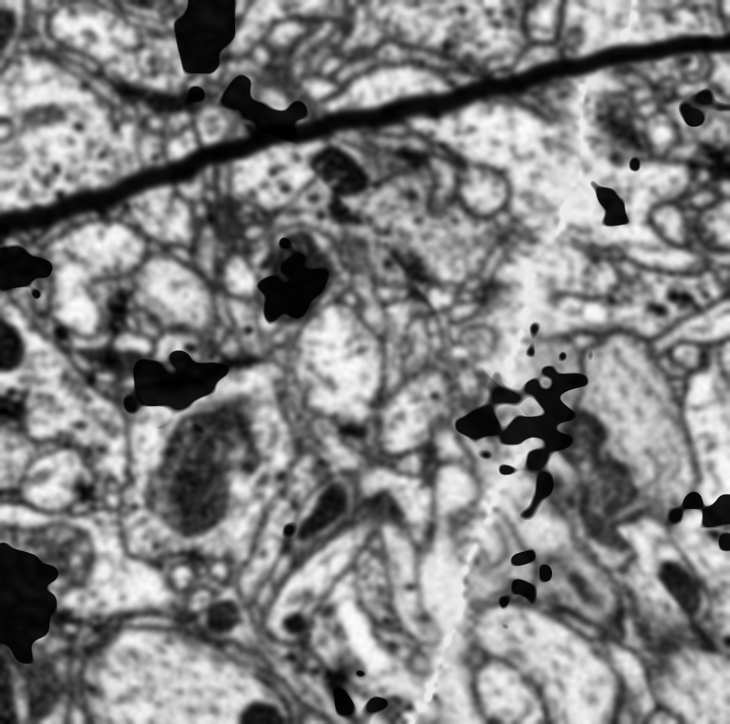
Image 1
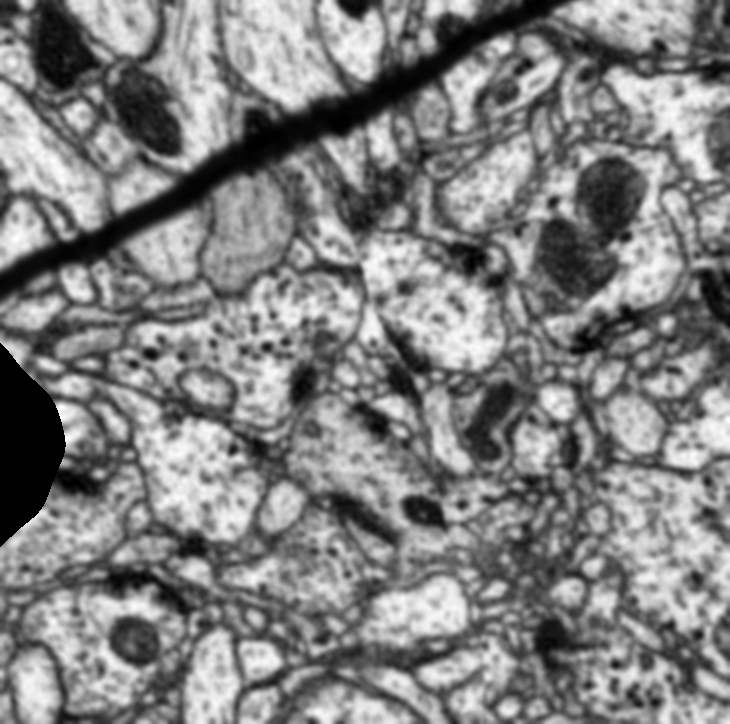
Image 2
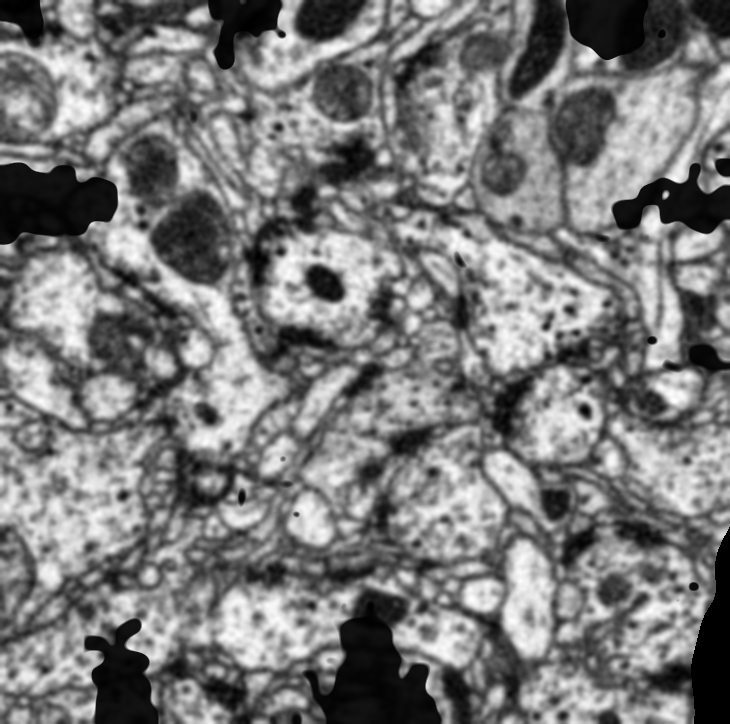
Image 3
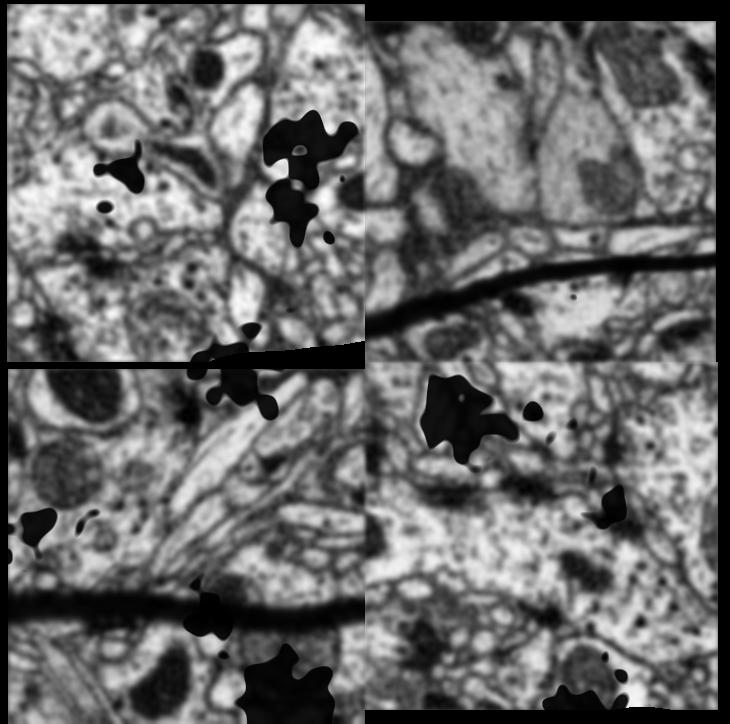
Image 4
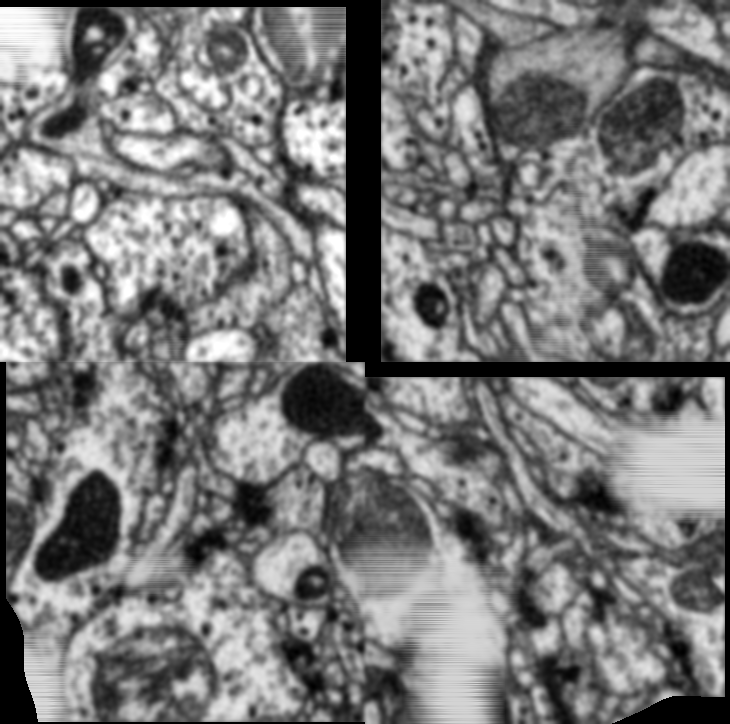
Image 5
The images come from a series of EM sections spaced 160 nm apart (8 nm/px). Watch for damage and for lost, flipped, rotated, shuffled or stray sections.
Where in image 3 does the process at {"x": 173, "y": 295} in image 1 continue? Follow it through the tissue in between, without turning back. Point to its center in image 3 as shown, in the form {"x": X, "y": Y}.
{"x": 105, "y": 397}

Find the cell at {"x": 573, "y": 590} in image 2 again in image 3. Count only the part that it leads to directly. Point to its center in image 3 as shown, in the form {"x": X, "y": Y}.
{"x": 156, "y": 215}

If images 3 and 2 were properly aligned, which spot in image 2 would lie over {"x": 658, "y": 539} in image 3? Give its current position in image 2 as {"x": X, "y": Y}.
{"x": 89, "y": 581}

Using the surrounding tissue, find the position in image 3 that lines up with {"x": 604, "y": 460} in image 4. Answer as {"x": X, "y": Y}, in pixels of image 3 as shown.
{"x": 141, "y": 519}

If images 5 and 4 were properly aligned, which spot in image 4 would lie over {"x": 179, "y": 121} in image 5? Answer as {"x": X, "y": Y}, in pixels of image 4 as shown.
{"x": 219, "y": 52}

